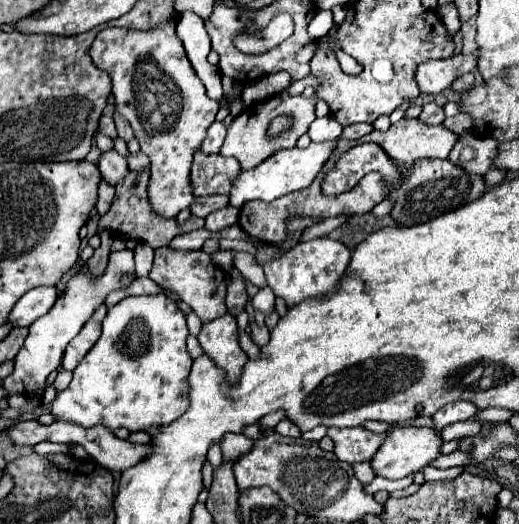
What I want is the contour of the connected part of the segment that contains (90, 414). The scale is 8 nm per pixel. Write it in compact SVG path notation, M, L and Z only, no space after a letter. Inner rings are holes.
M152 294L152 296L128 296L120 300L116 306L108 308L108 314L102 322L102 336L74 370L74 378L70 386L58 392L52 404L52 414L58 420L74 422L84 428L104 424L110 430L128 428L132 432L158 428L174 422L188 408L186 390L188 390L188 374L190 374L192 358L186 352L186 336L188 336L186 318L178 308L178 304L172 302L168 296ZM144 336L148 336L148 346L140 356L130 354L126 346L122 346L122 344L132 344L136 350L138 346L142 346Z

